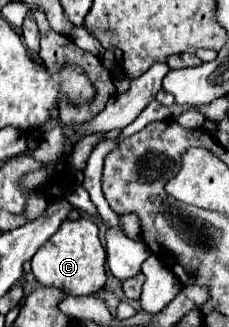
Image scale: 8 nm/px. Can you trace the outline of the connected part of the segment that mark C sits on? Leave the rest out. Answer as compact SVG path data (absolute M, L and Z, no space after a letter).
M82 217L76 221L66 219L60 229L38 249L32 257L32 273L46 287L58 287L68 295L94 295L106 283L104 271L106 251L98 237L98 227L92 219Z

